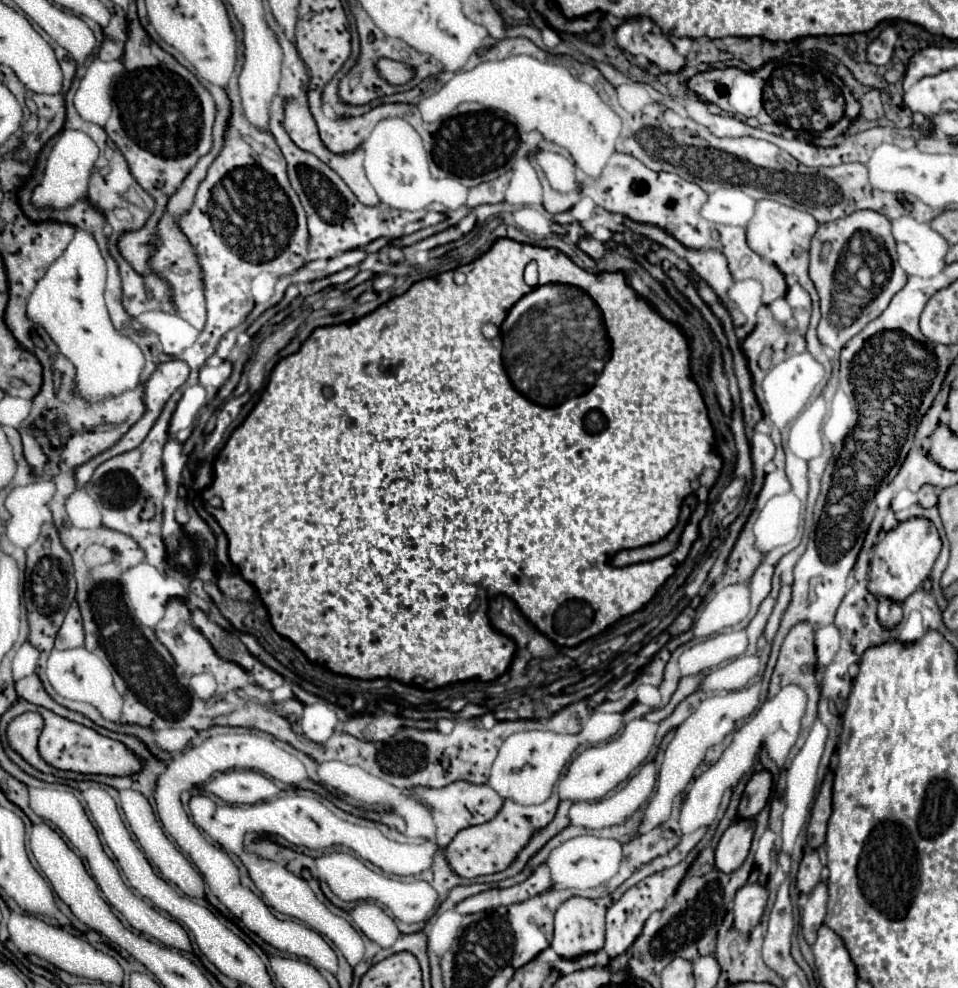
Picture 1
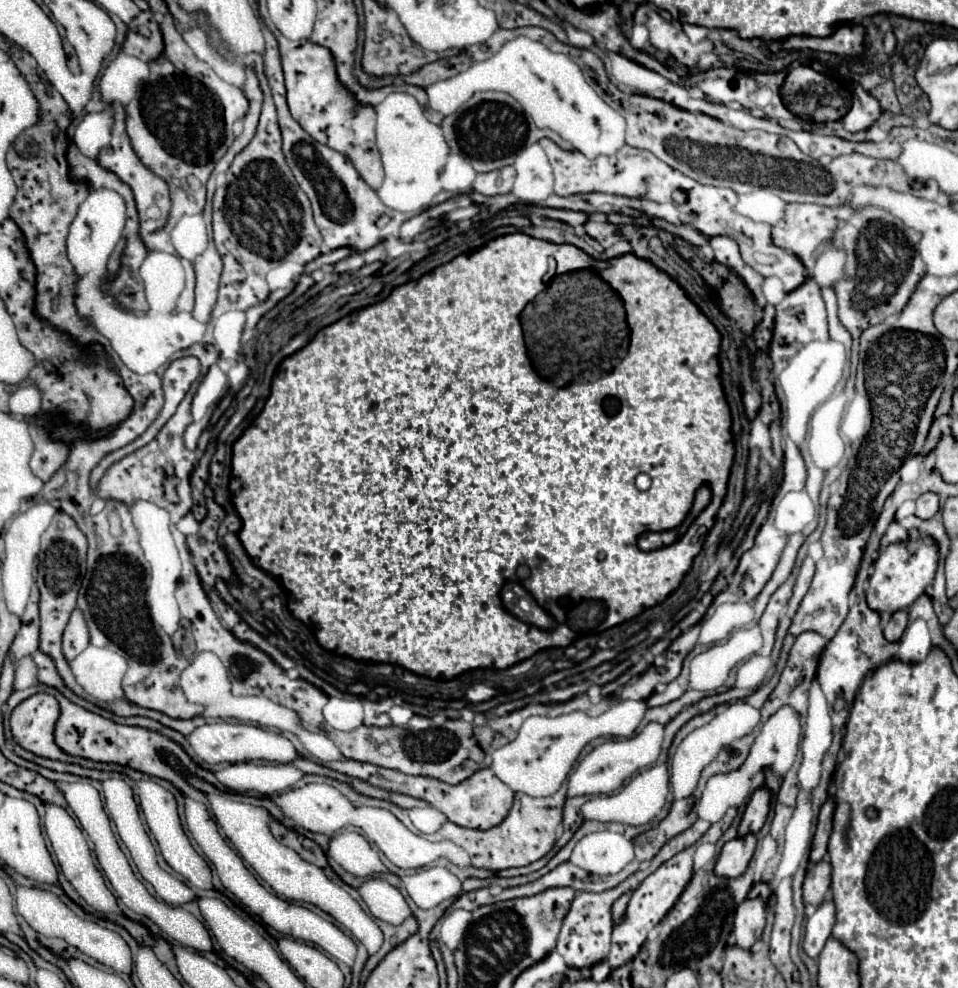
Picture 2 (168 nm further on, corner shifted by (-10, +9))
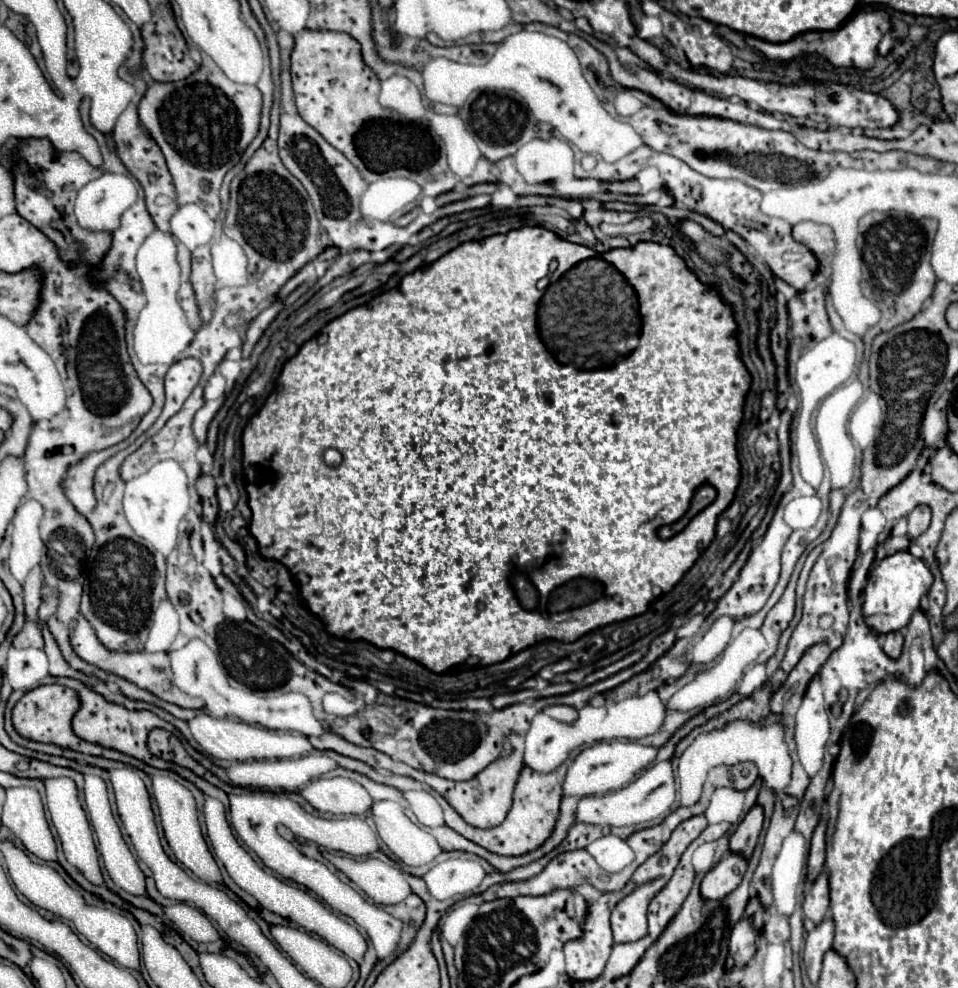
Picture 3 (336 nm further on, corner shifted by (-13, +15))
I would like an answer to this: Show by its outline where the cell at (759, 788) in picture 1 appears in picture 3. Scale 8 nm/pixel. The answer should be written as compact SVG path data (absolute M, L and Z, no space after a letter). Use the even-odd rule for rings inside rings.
M755 804L747 812L743 822L737 826L737 830L733 832L733 836L729 840L729 850L739 852L741 856L749 858L755 844L757 844L757 836L761 832L761 826L763 826L763 806Z

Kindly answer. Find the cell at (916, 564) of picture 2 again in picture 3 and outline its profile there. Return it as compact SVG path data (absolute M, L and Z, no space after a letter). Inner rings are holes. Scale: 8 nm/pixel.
M909 550L895 552L887 558L883 558L871 572L867 586L865 586L865 596L863 596L863 616L871 628L879 634L895 632L907 626L911 614L919 608L921 596L931 588L933 584L933 574L925 566L923 560L915 558Z

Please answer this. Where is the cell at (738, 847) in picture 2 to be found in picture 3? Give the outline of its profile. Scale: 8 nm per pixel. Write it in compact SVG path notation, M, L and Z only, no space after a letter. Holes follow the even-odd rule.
M727 852L719 864L715 864L701 882L701 894L707 900L719 900L733 892L747 870L747 860L739 852Z

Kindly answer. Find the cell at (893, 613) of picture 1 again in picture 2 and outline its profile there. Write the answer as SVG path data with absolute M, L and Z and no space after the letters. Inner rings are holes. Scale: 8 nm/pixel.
M904 610L886 616L886 618L882 620L884 638L888 638L888 642L898 642L900 636L904 634L904 628L906 628L906 626L908 626L908 614L906 614Z

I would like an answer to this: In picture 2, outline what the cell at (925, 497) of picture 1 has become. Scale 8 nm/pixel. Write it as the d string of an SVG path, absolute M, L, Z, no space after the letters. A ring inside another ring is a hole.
M928 492L928 494L922 494L918 500L916 500L916 516L922 518L922 520L928 520L932 518L936 512L938 512L938 496Z

